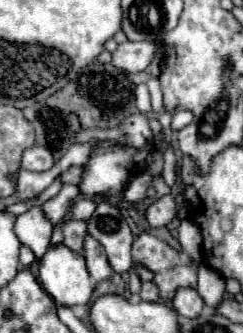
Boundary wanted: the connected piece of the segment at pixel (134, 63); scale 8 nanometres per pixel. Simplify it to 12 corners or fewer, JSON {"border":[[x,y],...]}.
{"border":[[123,42],[111,64],[129,74],[149,68],[155,42]]}

